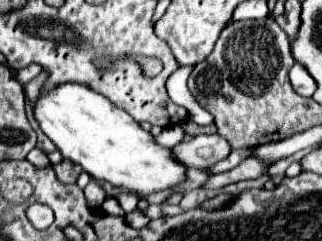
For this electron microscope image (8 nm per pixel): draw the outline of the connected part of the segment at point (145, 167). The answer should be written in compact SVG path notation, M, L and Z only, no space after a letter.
M56 85L38 95L32 111L40 129L58 147L64 159L80 165L94 179L138 191L140 210L149 205L146 195L160 189L174 189L186 177L186 167L170 157L168 147L156 145L152 135L144 131L124 109L116 107L104 95L86 85Z

